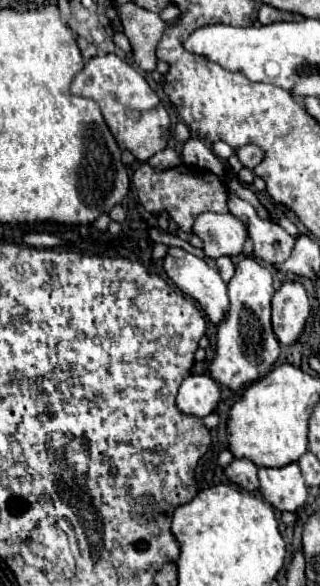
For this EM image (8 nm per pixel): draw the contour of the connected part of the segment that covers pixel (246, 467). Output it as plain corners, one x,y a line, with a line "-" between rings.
234,459
228,467
226,467
226,475
232,483
236,483
238,487
256,493
260,483
258,483
258,467
248,461
248,459

